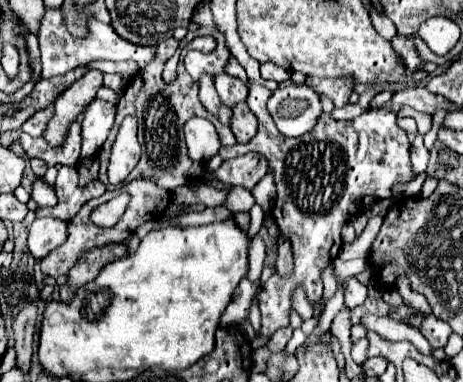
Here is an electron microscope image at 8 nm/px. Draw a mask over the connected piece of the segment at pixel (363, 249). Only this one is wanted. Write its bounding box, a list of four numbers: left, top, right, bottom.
[338,215,383,260]

